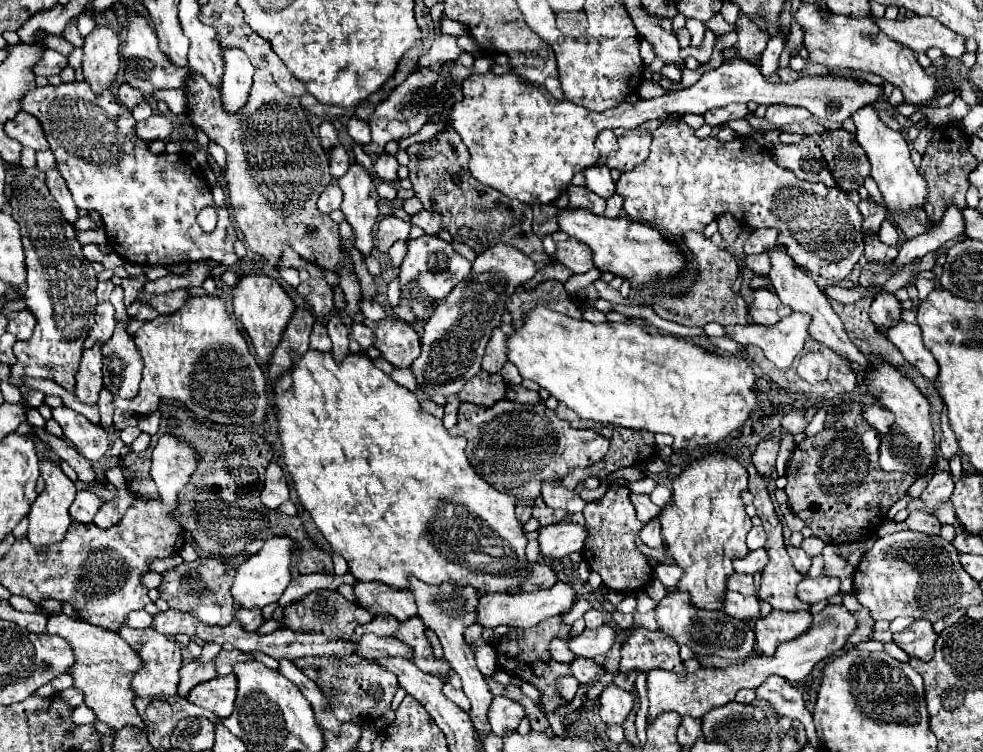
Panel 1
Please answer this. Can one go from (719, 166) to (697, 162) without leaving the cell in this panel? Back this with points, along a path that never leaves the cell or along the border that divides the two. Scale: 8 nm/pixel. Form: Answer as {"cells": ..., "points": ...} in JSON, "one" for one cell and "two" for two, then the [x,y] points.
{"cells":"one","points":[[708,166]]}

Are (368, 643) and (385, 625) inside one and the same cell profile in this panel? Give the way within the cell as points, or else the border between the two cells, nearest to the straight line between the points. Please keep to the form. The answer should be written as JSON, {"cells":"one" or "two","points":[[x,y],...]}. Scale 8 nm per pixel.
{"cells":"two","points":[[355,631],[357,634],[360,635],[366,633],[373,633],[376,635],[386,637],[392,636]]}

